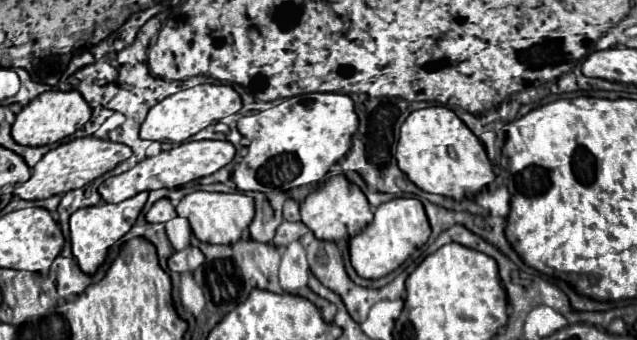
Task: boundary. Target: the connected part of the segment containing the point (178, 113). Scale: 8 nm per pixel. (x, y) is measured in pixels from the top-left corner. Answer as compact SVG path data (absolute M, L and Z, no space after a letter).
M207 83L207 85L195 85L191 89L183 89L175 95L165 97L159 101L147 115L147 119L141 125L141 139L151 139L151 141L169 141L169 143L181 143L187 141L198 141L203 139L193 139L195 133L201 129L217 123L219 119L233 115L241 109L241 97L239 93L225 83Z

